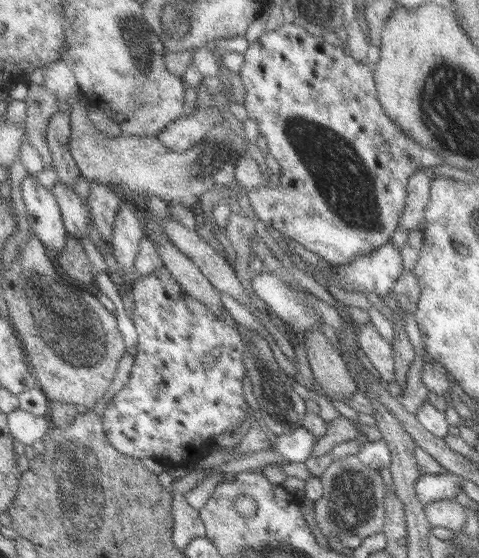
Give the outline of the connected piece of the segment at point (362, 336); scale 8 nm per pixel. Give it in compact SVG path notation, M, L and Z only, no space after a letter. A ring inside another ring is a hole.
M371 323L357 327L356 344L363 350L380 380L384 383L394 382L392 346L377 333Z

